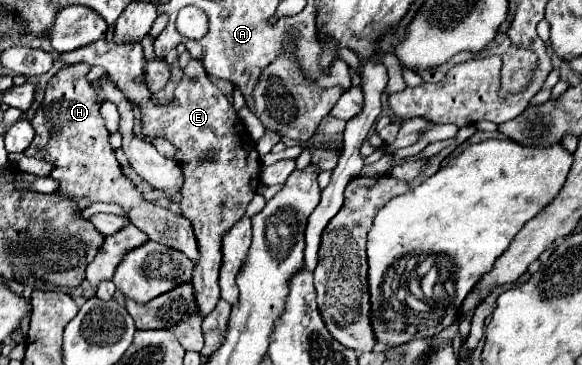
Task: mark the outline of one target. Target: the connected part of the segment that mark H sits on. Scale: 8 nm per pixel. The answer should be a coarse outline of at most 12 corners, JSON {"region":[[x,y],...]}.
{"region":[[88,64],[60,68],[24,154],[58,194],[114,202],[150,240],[200,252],[188,218],[146,202],[108,142]]}

